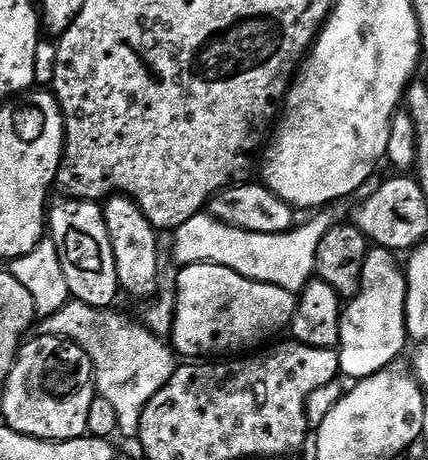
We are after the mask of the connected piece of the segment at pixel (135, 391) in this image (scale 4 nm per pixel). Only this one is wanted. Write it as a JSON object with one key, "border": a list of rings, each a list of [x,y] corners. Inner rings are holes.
{"border":[[[71,299],[57,313],[42,318],[35,331],[37,335],[59,336],[77,343],[87,352],[94,370],[94,388],[100,398],[114,406],[119,420],[118,434],[133,439],[137,436],[143,409],[174,375],[177,357],[160,336],[151,334],[140,322],[137,324],[115,312]]]}

